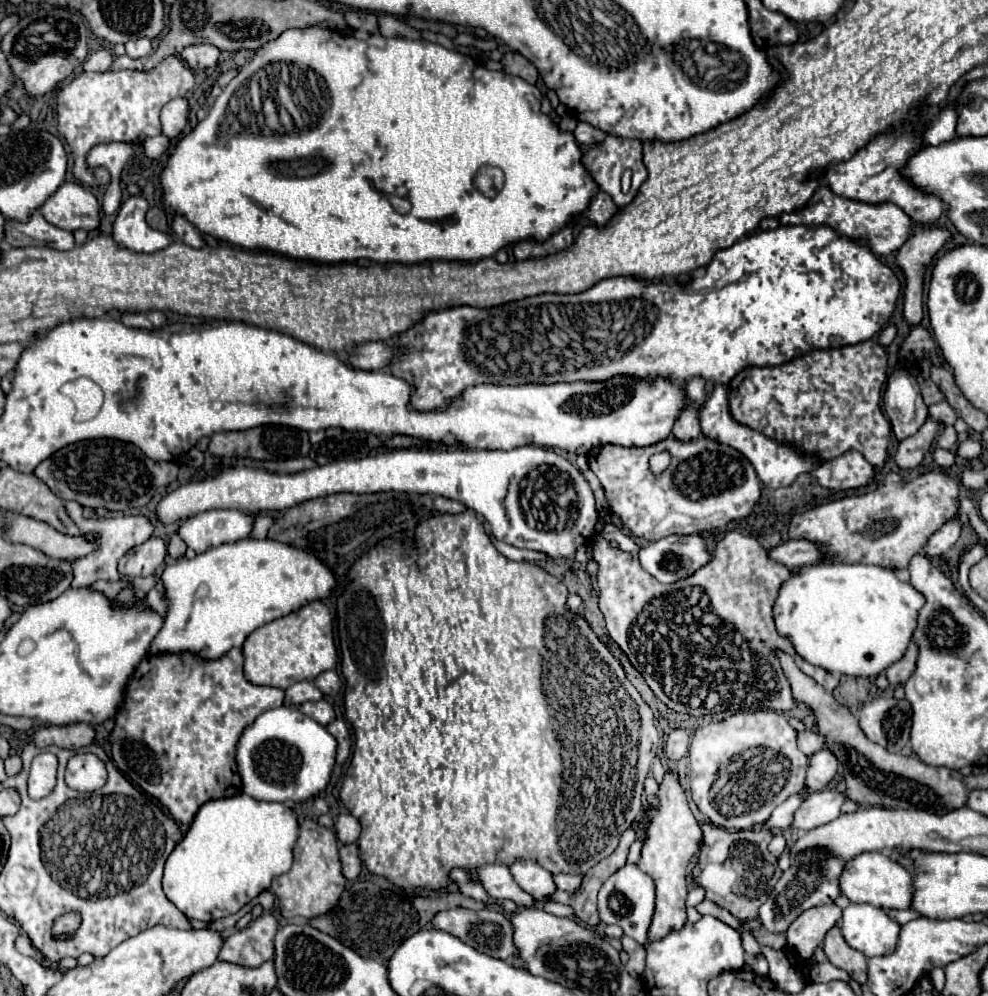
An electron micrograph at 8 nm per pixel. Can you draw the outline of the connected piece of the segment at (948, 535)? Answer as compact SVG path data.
M951 520L947 524L943 524L929 540L927 544L923 546L921 554L927 556L927 558L941 558L959 538L963 530L963 522L961 520Z

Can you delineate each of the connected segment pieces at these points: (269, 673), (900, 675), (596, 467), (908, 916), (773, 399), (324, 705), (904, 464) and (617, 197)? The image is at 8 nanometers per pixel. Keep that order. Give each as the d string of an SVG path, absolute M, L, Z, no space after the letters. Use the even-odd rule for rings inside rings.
M313 600L283 618L259 626L247 636L241 650L245 656L245 678L251 684L273 686L281 690L299 680L313 680L321 672L333 670L337 664L333 620L321 600Z
M909 642L907 652L903 654L903 658L887 668L887 680L889 680L889 684L891 686L905 684L907 678L911 676L911 672L915 670L915 660L917 660L917 646L915 646L915 642Z
M669 436L647 448L605 444L593 448L587 454L587 462L601 482L611 512L621 518L623 528L627 528L631 536L647 542L671 534L713 532L737 518L747 518L761 496L761 484L755 478L751 462L735 448L705 436L689 442ZM663 450L671 452L671 466L663 474L653 476L649 472L649 456Z
M889 910L889 916L891 918L895 918L897 922L901 922L901 924L907 924L907 922L911 922L911 920L917 920L917 918L921 918L921 914L919 912L915 912L915 910Z
M867 340L843 348L813 350L773 368L745 368L729 382L729 408L739 424L759 430L779 442L793 444L803 452L817 452L821 460L831 460L847 450L857 450L869 464L883 468L891 432L889 422L879 408L881 386L885 380L887 356L877 342Z
M327 700L308 701L299 706L299 709L303 714L317 720L321 726L327 726L331 720L335 720L333 706Z
M927 418L927 424L915 436L899 442L897 454L895 454L895 464L901 470L913 470L923 460L923 456L929 452L937 430L939 430L939 424L933 422L931 418Z
M607 134L607 138L601 144L593 146L591 150L587 150L583 162L585 162L587 170L591 172L591 176L595 178L595 182L599 184L599 188L603 192L607 192L619 208L623 208L623 206L631 204L631 200L635 200L635 196L639 192L639 186L647 178L647 170L643 166L643 142L641 140L627 140L627 138L619 138L619 136ZM625 170L633 172L629 192L623 192L623 188L621 188L621 176L623 176Z

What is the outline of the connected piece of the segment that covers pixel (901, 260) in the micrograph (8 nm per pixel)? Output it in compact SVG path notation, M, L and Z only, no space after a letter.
M921 226L899 248L897 264L905 272L905 306L903 314L909 324L919 324L923 318L923 278L935 254L947 244L951 230L941 226Z

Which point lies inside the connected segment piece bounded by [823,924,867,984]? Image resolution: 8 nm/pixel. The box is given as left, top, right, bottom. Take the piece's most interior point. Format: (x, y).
(840, 954)

